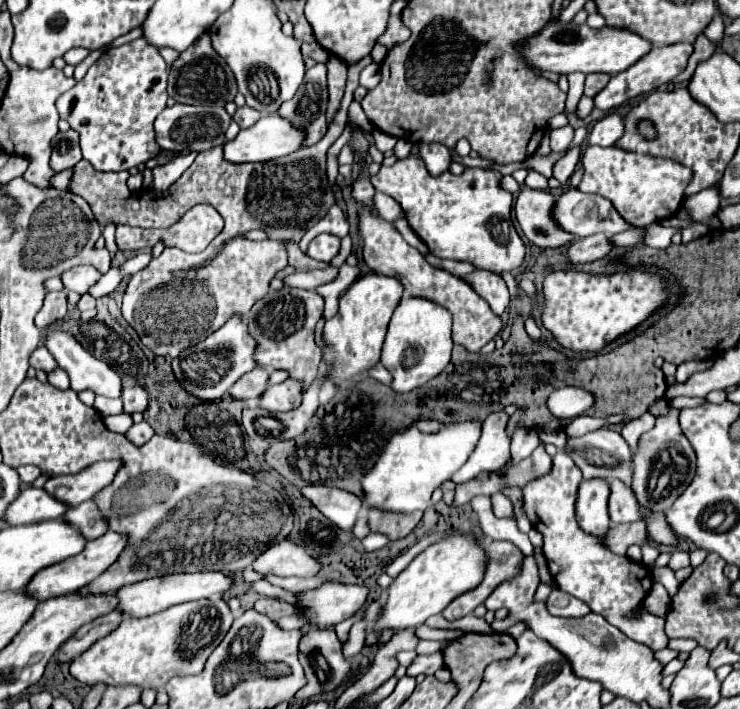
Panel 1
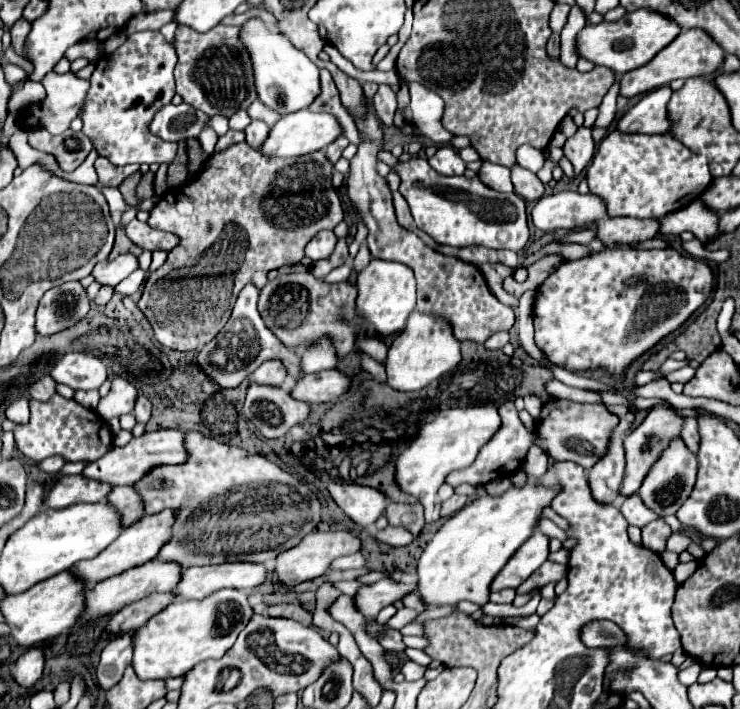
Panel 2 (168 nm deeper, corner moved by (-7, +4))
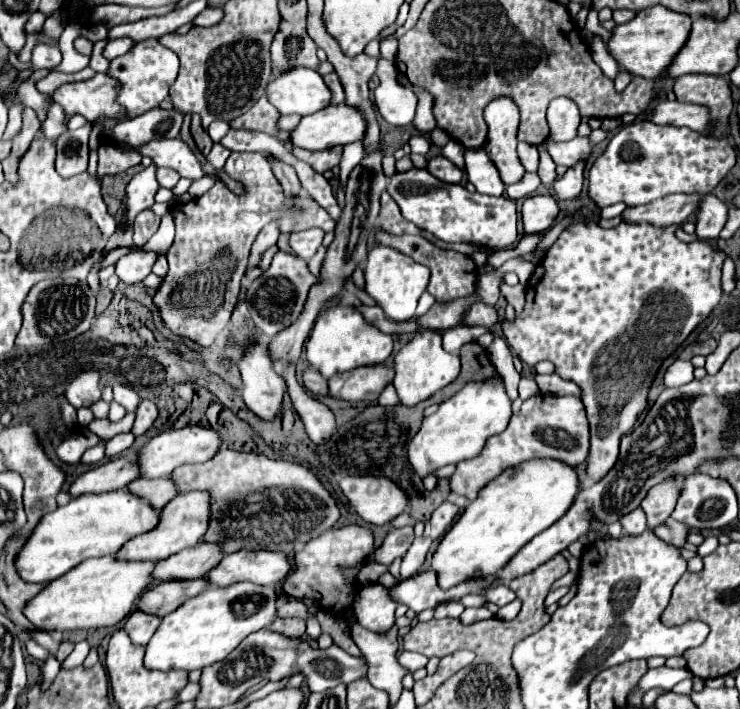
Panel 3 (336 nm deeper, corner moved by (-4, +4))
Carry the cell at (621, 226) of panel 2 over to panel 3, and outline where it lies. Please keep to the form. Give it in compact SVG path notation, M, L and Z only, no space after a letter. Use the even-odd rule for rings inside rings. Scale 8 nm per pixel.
M676 193L664 199L658 199L656 203L648 203L644 207L630 207L622 213L622 217L626 223L652 223L660 227L682 225L698 211L700 199L702 195Z

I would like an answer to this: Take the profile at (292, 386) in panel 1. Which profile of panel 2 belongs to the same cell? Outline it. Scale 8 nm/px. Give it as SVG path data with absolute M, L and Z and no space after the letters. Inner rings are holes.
M327 369L311 375L301 375L291 389L291 397L303 403L325 403L335 401L343 391L347 391L351 379L337 369Z

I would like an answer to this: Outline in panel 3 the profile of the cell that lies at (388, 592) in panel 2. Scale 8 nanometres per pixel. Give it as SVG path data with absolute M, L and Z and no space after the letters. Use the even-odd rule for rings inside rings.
M428 569L410 579L402 579L396 587L390 589L390 593L392 593L394 601L404 603L410 609L414 609L416 613L420 613L420 611L432 609L440 603L458 601L460 597L464 597L468 593L478 593L482 589L486 589L486 579L470 579L468 583L460 583L460 585L444 591L436 583L436 571Z

